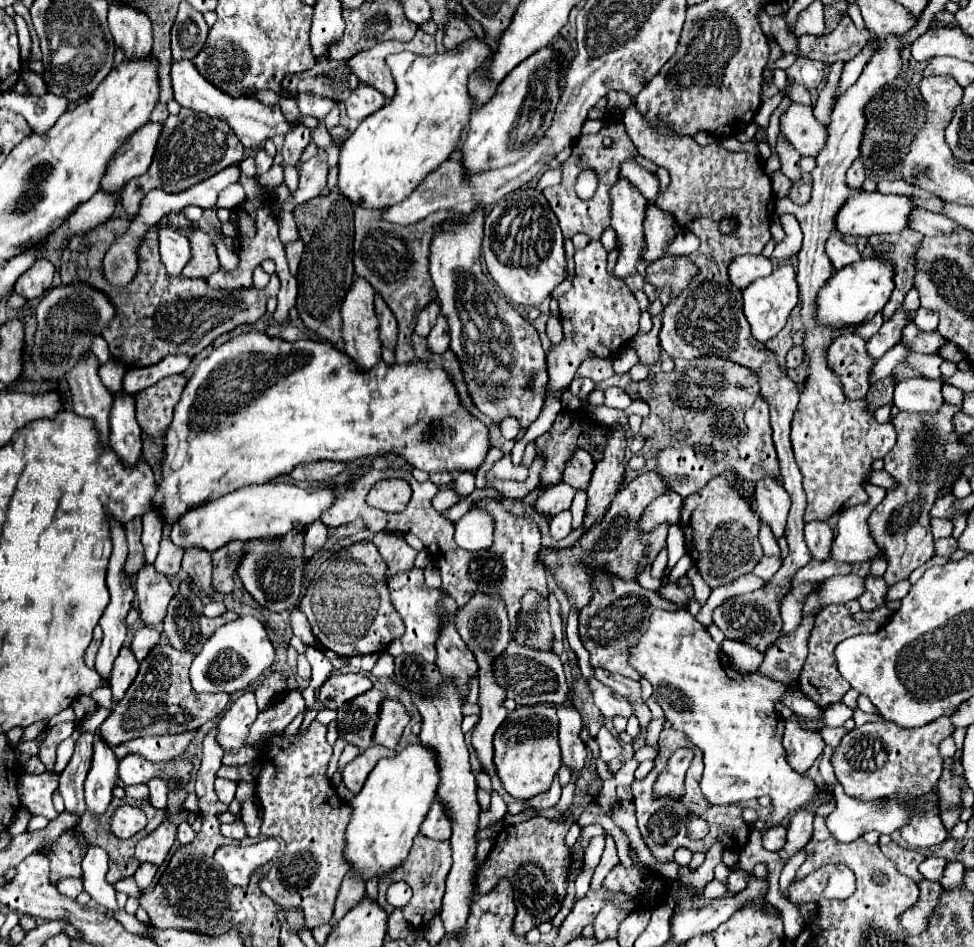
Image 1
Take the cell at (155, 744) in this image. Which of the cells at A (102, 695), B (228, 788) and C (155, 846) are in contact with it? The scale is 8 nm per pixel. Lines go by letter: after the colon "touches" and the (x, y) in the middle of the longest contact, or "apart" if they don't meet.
A: apart
B: apart
C: apart

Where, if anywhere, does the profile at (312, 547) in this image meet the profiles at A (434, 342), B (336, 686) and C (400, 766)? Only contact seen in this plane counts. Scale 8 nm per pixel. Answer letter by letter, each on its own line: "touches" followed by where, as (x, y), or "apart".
A: apart
B: apart
C: apart

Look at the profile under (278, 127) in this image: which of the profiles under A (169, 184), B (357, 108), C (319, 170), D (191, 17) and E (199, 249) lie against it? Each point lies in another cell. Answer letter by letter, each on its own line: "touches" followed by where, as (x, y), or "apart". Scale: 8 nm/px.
A: touches (221, 120)
B: apart
C: apart
D: touches (182, 60)
E: apart

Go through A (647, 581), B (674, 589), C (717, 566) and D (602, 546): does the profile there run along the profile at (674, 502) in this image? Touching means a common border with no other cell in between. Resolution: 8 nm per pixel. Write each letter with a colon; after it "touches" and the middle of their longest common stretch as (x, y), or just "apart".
A: apart
B: apart
C: touches (679, 510)
D: touches (642, 515)

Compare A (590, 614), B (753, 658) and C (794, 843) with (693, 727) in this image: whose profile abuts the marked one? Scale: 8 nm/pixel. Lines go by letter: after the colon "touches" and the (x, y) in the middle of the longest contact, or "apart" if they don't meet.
A: touches (642, 633)
B: touches (731, 664)
C: touches (805, 807)

